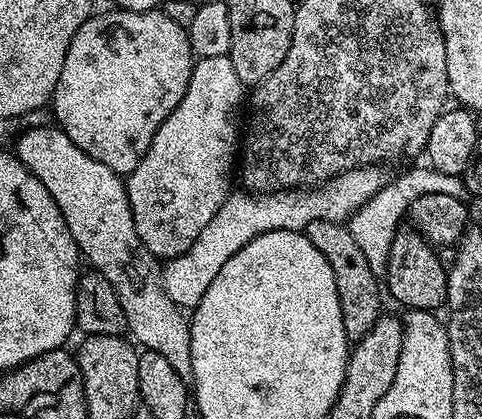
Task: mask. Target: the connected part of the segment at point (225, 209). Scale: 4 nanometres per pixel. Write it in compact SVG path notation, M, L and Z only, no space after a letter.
M357 167L337 175L328 183L323 183L313 189L295 189L292 191L272 191L268 195L247 193L245 190L235 190L224 205L208 221L204 233L200 233L198 240L180 257L165 260L162 269L162 280L168 297L172 297L179 309L193 309L200 305L200 297L208 293L208 285L216 278L216 273L224 269L224 265L248 241L260 237L264 233L273 231L305 232L312 221L336 221L346 223L372 196L388 182L387 176L382 176L383 168Z

